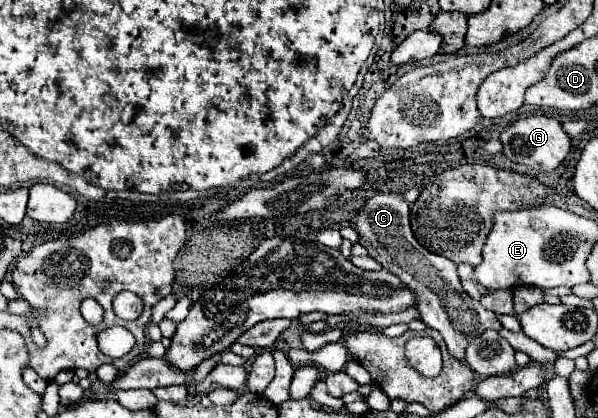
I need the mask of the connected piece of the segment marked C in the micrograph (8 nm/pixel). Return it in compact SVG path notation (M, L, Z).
M380 192L372 196L364 208L360 208L352 226L360 234L360 244L368 250L368 254L382 264L382 268L394 272L416 296L416 310L420 312L420 320L438 330L448 346L448 352L458 360L464 358L466 346L486 328L502 328L496 314L486 310L478 300L470 298L458 278L456 264L440 254L432 254L418 244L410 228L410 204L402 194L396 192Z

